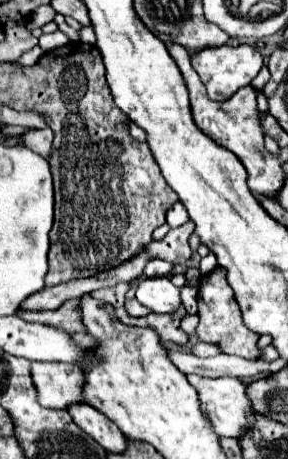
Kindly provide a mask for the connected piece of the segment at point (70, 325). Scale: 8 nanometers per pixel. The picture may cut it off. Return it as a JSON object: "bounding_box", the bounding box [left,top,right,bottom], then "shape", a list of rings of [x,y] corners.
{"bounding_box":[17,299,97,347],"shape":[[[71,299],[67,303],[63,303],[63,307],[55,309],[55,311],[35,311],[35,313],[25,313],[25,311],[17,311],[17,315],[25,321],[37,321],[37,323],[47,323],[51,327],[59,327],[67,333],[73,335],[75,343],[79,343],[81,347],[95,347],[97,341],[89,337],[83,319],[81,319],[81,301],[79,299]]]}

